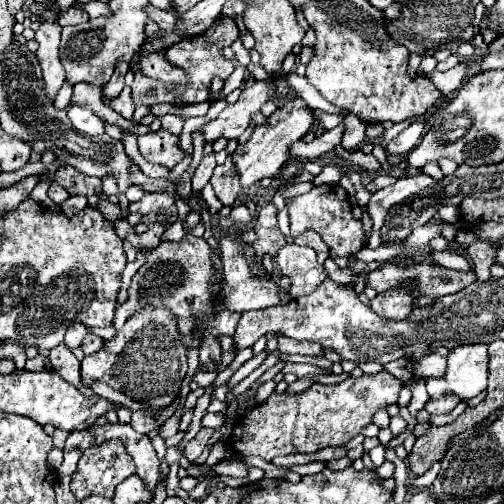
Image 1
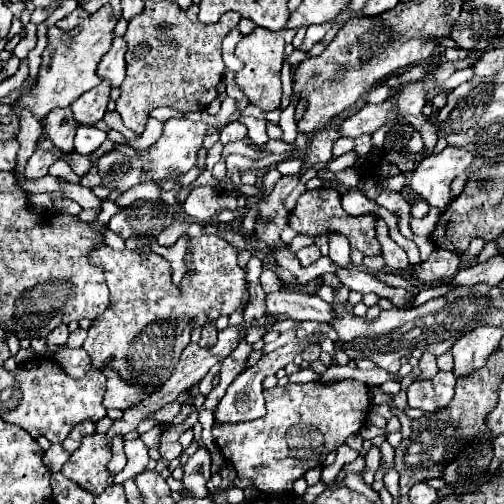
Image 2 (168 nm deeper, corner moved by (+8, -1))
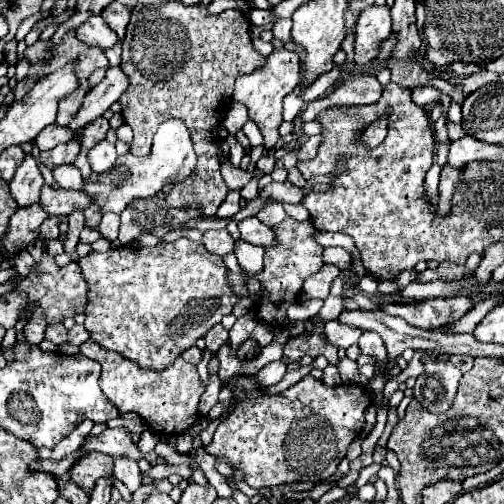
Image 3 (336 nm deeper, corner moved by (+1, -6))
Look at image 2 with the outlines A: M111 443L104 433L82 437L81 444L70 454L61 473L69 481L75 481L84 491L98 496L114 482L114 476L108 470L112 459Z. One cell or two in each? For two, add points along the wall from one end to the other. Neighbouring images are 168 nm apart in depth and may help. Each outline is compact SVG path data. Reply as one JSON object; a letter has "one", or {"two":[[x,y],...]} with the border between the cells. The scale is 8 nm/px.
{"A":"one"}

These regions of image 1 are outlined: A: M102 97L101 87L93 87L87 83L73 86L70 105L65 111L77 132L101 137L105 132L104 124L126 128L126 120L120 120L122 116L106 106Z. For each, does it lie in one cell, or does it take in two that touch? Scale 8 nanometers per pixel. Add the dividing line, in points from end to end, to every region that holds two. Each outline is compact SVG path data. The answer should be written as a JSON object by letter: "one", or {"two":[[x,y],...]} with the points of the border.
{"A":{"two":[[70,105],[76,104],[86,107],[104,123]]}}

